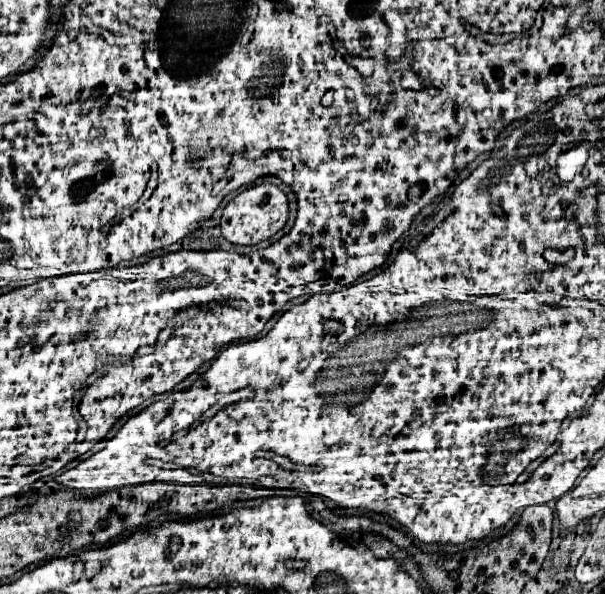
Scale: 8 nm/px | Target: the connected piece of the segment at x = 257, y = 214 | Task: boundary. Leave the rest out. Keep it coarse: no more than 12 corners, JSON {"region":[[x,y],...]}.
{"region":[[270,183],[240,191],[222,211],[234,245],[270,239],[288,219],[286,195]]}

